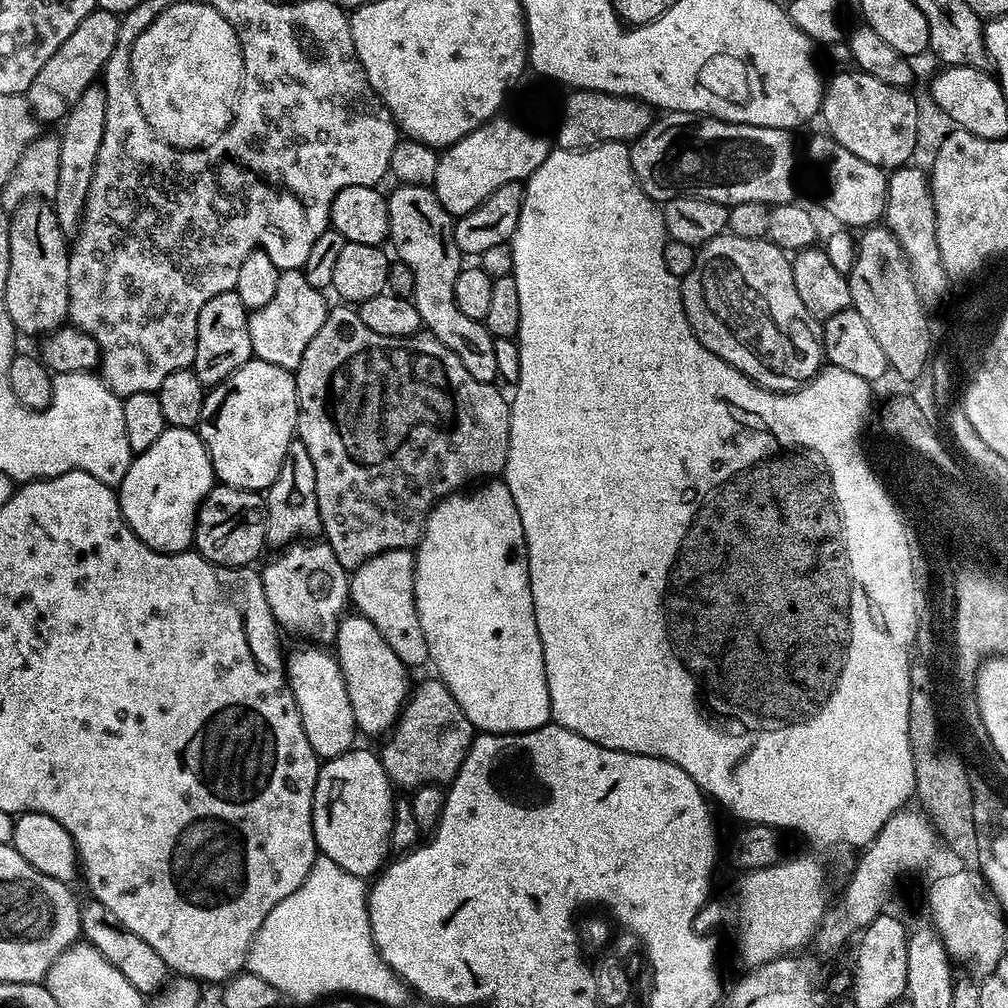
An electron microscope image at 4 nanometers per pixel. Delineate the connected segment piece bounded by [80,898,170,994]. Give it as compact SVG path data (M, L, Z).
M91 898L85 901L80 904L80 931L83 939L94 945L102 958L106 958L106 962L110 962L110 966L114 966L114 970L118 970L118 974L122 974L122 978L126 978L126 982L130 982L130 986L134 986L141 994L159 993L165 987L164 979L170 976L170 970L164 965L160 955L150 946L146 946L146 942L138 938L138 934L116 923L110 910L106 910L102 902Z

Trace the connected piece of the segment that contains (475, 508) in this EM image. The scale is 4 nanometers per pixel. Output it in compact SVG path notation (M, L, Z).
M492 478L471 490L453 492L445 496L429 510L424 526L424 535L414 549L416 565L414 566L414 598L418 610L418 622L422 622L422 634L426 638L428 659L431 667L436 667L435 675L454 694L458 706L462 706L462 714L470 718L473 729L481 733L496 732L505 736L508 732L529 732L538 730L543 724L552 720L550 710L550 690L546 678L546 666L542 654L542 638L538 634L538 622L534 618L534 598L530 594L530 578L528 577L528 551L522 530L522 518L518 518L518 506L514 506L514 498L503 479Z

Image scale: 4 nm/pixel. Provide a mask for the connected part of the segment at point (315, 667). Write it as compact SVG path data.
M312 642L303 646L305 648L287 653L288 688L294 694L298 714L302 714L302 730L306 730L310 746L321 761L333 760L357 743L358 729L354 722L354 710L350 710L350 694L346 694L346 682L335 655L327 647Z

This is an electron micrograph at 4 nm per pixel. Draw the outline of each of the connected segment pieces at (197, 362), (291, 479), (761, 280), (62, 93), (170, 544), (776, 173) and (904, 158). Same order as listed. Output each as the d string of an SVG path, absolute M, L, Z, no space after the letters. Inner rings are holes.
M235 290L214 294L214 298L202 306L198 314L198 338L191 369L206 386L223 384L235 368L241 368L247 360L253 359L248 329L249 315L249 309L242 306L242 298L238 298Z
M294 438L290 442L286 458L282 458L278 478L274 478L274 482L266 489L266 507L268 517L264 539L271 547L273 544L273 549L279 550L321 535L314 462L310 462L310 454L306 454L306 446L299 438Z
M721 234L715 236L713 240L705 242L697 251L694 270L690 270L690 274L686 274L682 278L680 285L680 293L684 299L684 313L687 314L690 326L696 337L702 342L702 346L706 346L706 350L710 350L715 356L727 362L729 368L736 369L737 372L748 376L753 382L761 384L763 388L768 388L771 392L794 392L809 380L814 379L822 367L822 340L817 329L816 332L812 329L811 322L813 323L813 321L810 319L810 309L802 295L801 285L800 288L796 285L796 276L792 273L792 264L788 258L790 256L787 251L779 248L767 238L759 240L758 238L738 238L731 234Z
M93 10L76 27L74 34L70 34L70 38L66 38L66 42L62 42L62 46L58 46L54 54L50 54L50 62L46 62L42 70L38 70L38 78L34 78L26 93L32 115L37 121L59 121L68 114L83 91L103 73L104 63L110 58L118 42L119 29L117 13Z
M165 427L163 434L145 452L133 459L130 470L126 470L126 478L118 485L120 509L124 520L134 530L134 534L146 546L155 552L187 552L193 547L196 534L196 513L200 503L206 499L208 492L214 487L214 473L210 454L202 442L199 431L191 428Z
M664 112L660 117L653 119L652 124L637 138L631 141L630 151L632 153L632 169L636 180L642 186L646 195L654 201L663 202L673 200L679 196L701 196L707 200L713 200L725 206L731 206L738 202L762 202L773 206L787 204L793 199L796 188L792 185L792 175L796 172L796 156L798 160L798 148L792 141L793 133L787 128L767 128L766 126L750 126L749 124L731 124L725 120L715 120L713 116L702 116L699 112Z
M859 70L840 72L833 80L827 81L824 89L824 102L822 105L822 120L827 135L833 136L850 154L858 154L862 162L870 162L874 166L885 170L895 170L907 165L908 160L916 152L916 135L920 132L920 112L916 109L916 100L911 91L895 88L886 82L874 78L870 74Z

